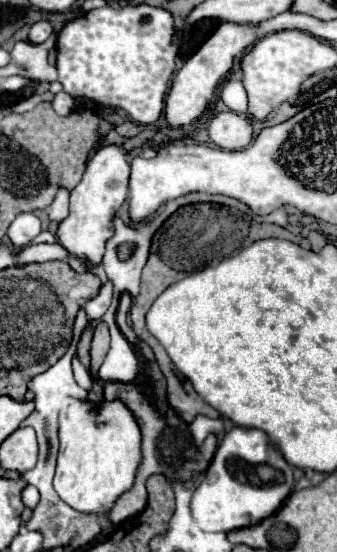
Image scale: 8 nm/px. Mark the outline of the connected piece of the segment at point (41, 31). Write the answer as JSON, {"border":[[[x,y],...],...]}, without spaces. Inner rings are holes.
{"border":[[[41,20],[41,22],[35,22],[35,24],[31,26],[27,38],[29,38],[29,42],[33,42],[33,44],[41,44],[41,42],[45,42],[51,34],[53,34],[51,24],[49,24],[47,20]]]}

